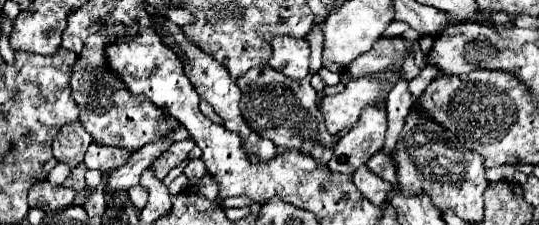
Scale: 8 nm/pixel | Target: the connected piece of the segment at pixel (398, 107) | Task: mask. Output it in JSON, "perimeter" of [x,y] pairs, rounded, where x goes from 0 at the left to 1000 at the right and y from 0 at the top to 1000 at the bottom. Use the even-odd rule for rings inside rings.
{"perimeter":[[[737,356],[733,391],[718,427],[718,507],[722,507],[722,569],[718,569],[718,613],[714,613],[714,667],[729,667],[744,569],[748,569],[748,524],[755,516],[755,489],[763,480],[766,436],[755,391],[755,356]]]}

